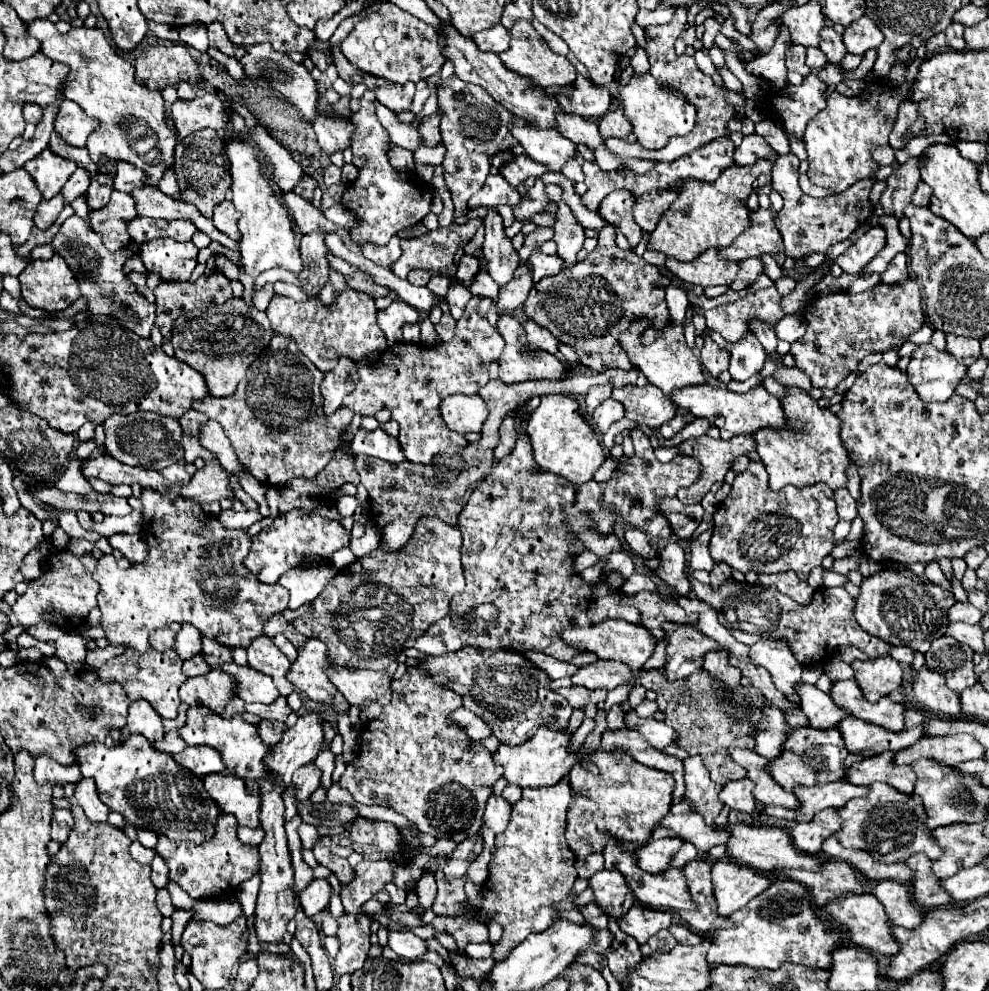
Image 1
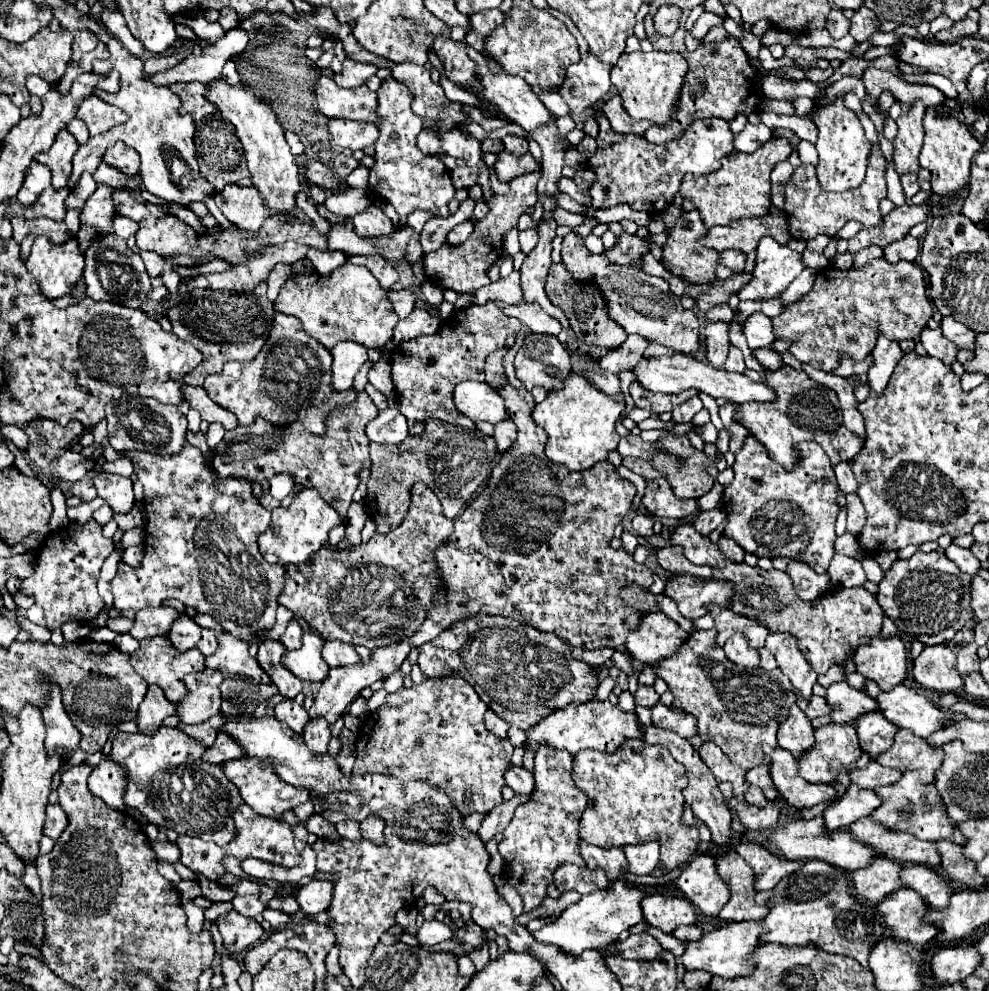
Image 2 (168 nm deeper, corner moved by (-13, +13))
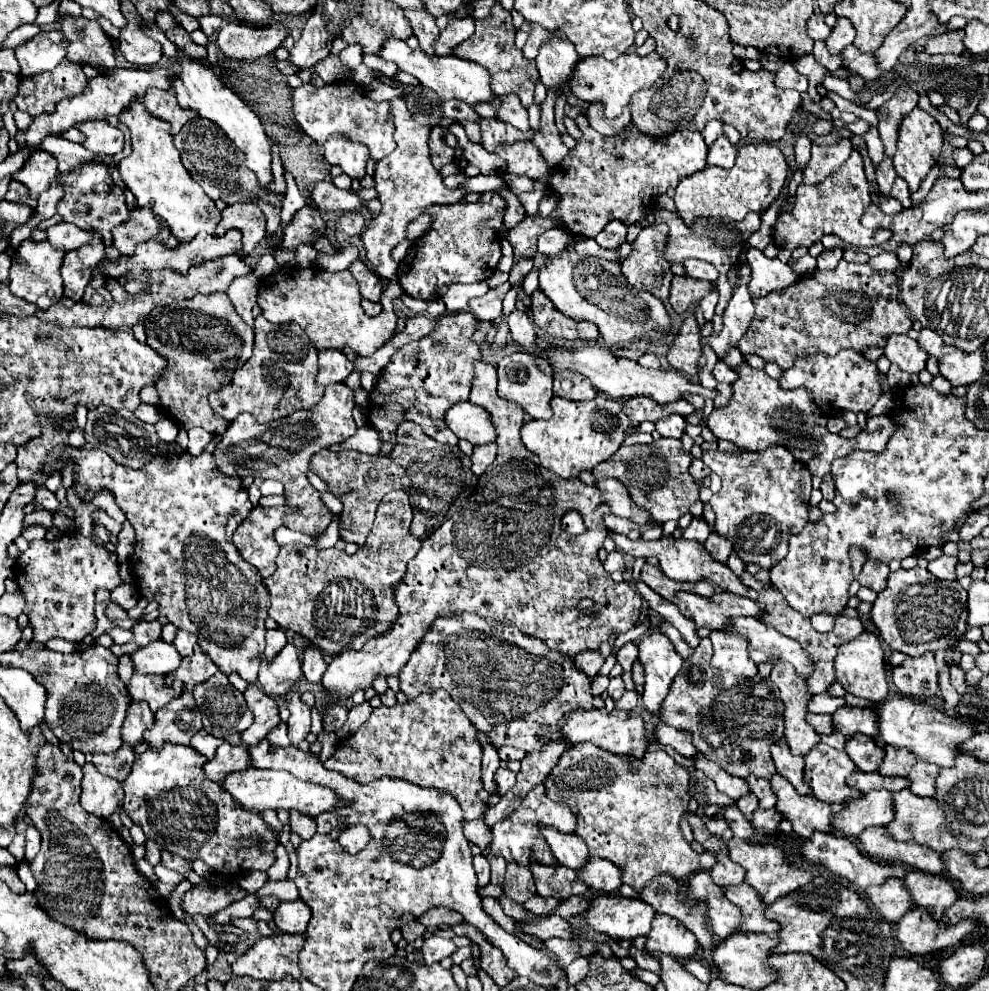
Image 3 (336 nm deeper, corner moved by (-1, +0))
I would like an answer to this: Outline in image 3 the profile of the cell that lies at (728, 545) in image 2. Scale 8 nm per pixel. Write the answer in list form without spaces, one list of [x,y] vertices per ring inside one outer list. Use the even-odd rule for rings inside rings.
[[[711,533],[711,535],[707,537],[705,547],[707,547],[707,551],[711,553],[711,557],[713,557],[715,561],[719,561],[719,563],[725,563],[727,557],[729,557],[729,553],[731,553],[731,549],[733,549],[731,541],[727,541],[725,537],[719,537],[717,533]]]

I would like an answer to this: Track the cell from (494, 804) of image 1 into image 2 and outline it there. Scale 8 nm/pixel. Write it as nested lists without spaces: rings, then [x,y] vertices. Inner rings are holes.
[[[511,766],[507,770],[507,776],[505,776],[505,782],[507,786],[519,794],[519,796],[529,796],[533,792],[533,776],[525,770],[525,768],[519,768],[519,766]]]

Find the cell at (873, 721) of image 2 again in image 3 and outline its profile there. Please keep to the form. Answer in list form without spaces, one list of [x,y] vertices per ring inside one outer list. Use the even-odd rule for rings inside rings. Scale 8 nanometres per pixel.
[[[861,733],[847,739],[845,753],[851,757],[859,771],[877,771],[885,757],[883,747],[871,741],[871,737],[863,737]]]

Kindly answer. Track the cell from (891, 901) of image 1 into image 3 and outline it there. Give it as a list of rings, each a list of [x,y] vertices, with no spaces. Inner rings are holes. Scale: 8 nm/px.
[[[911,871],[905,877],[905,885],[915,905],[927,909],[937,921],[941,921],[945,909],[951,907],[959,899],[955,885],[947,877],[941,877],[941,875],[927,875],[921,871]]]

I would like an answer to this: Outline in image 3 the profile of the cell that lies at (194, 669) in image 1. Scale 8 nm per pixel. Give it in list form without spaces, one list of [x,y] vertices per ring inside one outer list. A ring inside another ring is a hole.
[[[177,631],[175,639],[173,639],[173,647],[177,649],[177,653],[181,653],[181,657],[189,657],[193,655],[193,647],[197,643],[197,637],[193,633],[187,633],[187,631]]]

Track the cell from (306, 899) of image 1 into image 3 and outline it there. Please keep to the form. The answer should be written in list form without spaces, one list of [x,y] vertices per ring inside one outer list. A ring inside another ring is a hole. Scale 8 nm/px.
[[[301,899],[295,901],[281,901],[273,911],[273,923],[281,933],[287,935],[303,935],[309,923],[311,911]]]

